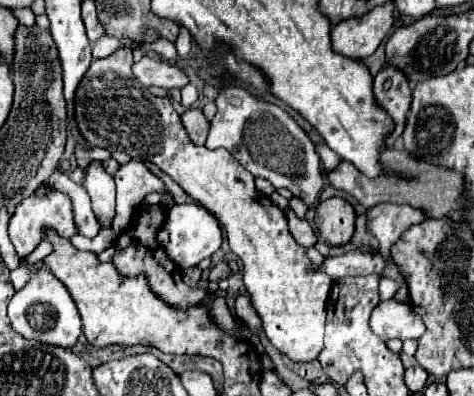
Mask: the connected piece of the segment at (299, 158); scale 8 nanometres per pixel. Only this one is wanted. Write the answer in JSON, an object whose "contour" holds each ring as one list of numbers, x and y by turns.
{"contour":[[223,88,215,102,217,102,217,114,211,120,211,130,209,130,209,138,207,138,205,146,211,150,215,150,215,148,229,150,231,156,235,156,235,160,241,166,245,166,245,170,249,170,253,176,267,178,275,188,285,186,287,190,291,190,293,196,297,196,299,200,303,200,309,206,309,200,315,200,323,188,323,168,321,168,319,154,315,152,313,142,299,128,299,124,283,108,279,108,271,102,257,100,243,88]]}

